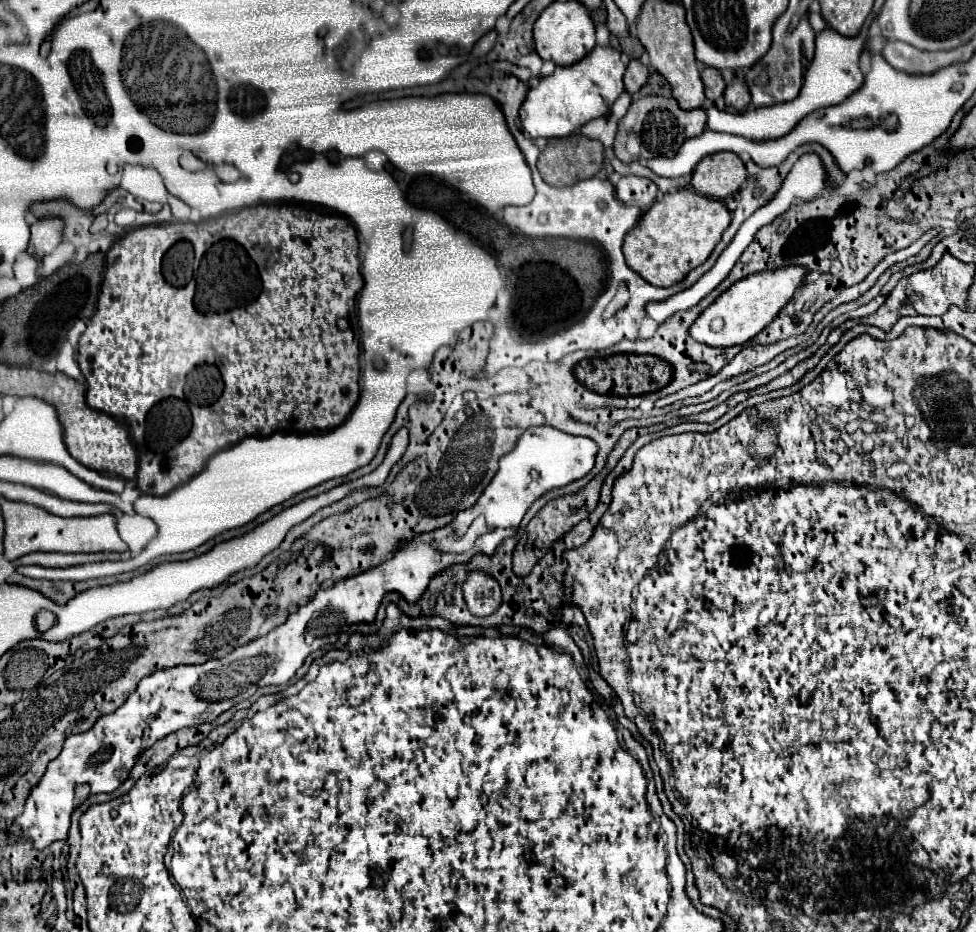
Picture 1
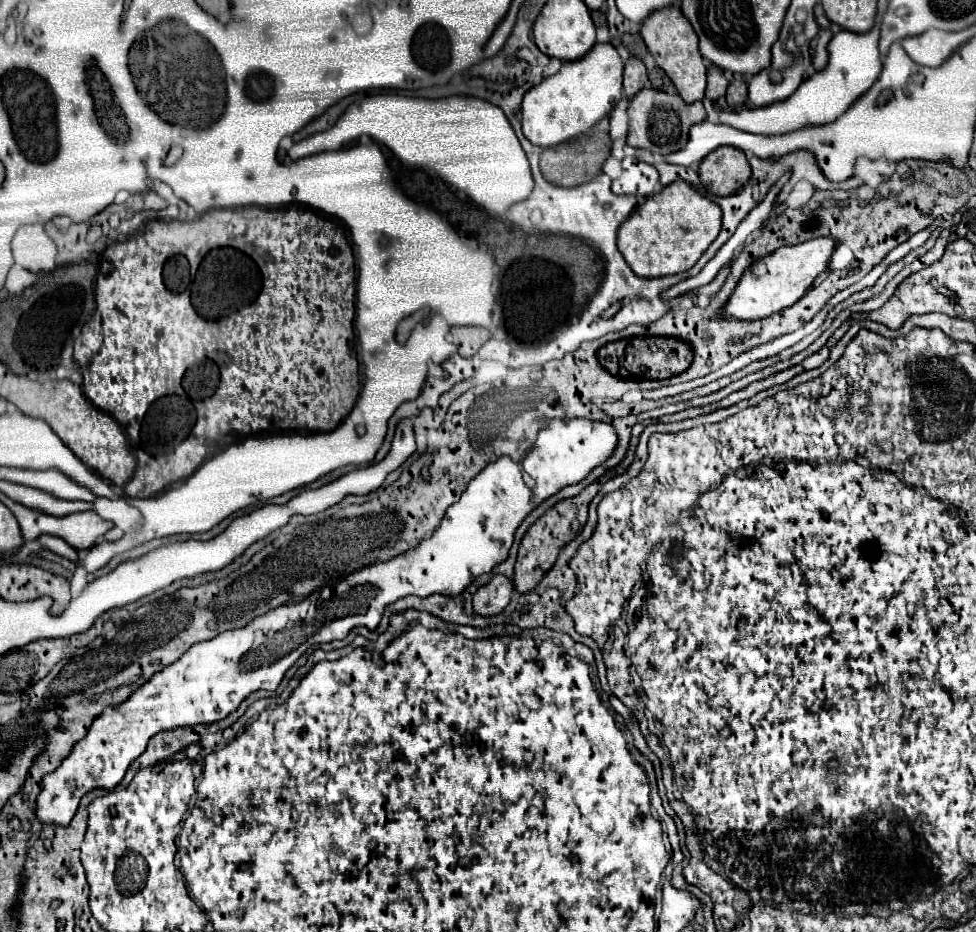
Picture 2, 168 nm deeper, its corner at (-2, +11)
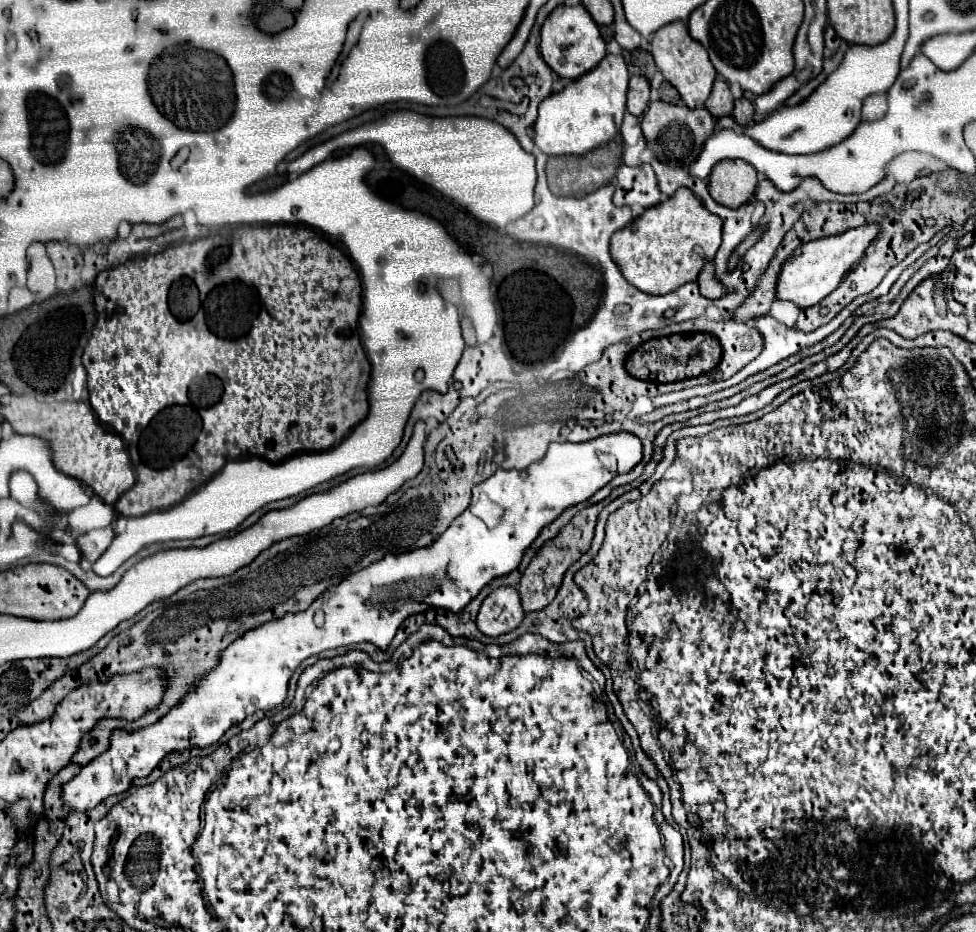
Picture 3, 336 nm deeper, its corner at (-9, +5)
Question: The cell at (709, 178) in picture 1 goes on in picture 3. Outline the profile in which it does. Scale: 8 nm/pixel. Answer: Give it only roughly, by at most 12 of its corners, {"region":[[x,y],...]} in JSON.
{"region":[[740,159],[716,163],[712,199],[744,205],[758,185],[756,169]]}

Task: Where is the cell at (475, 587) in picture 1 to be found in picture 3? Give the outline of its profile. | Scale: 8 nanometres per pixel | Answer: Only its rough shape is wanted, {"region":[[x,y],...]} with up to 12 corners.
{"region":[[504,585],[484,599],[476,623],[498,637],[522,623],[518,591]]}

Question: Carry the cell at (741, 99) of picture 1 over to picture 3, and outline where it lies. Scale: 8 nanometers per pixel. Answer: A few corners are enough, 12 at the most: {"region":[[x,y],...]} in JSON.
{"region":[[746,97],[736,99],[732,115],[738,125],[748,125],[754,105]]}

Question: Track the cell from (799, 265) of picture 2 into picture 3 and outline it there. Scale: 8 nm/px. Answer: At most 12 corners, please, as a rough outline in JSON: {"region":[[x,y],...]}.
{"region":[[876,225],[802,245],[776,299],[820,303],[862,257]]}

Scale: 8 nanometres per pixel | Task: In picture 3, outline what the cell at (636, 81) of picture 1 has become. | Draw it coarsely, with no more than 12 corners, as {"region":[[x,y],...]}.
{"region":[[634,75],[628,87],[628,111],[642,115],[650,101],[650,83]]}

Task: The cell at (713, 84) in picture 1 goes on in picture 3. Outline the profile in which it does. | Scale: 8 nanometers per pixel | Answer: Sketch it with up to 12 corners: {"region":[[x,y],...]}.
{"region":[[724,79],[714,81],[706,109],[718,119],[732,115],[734,97]]}

